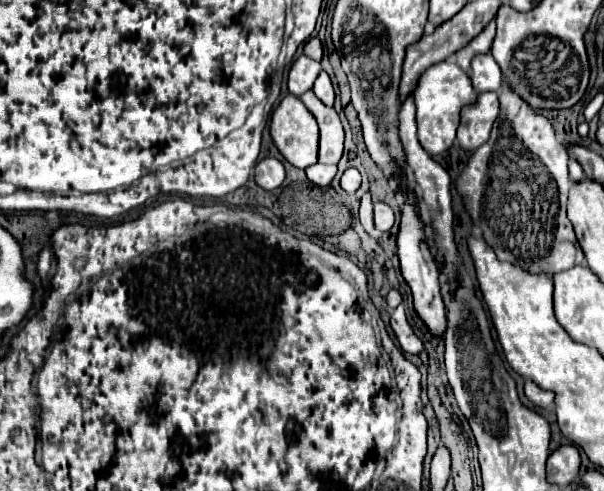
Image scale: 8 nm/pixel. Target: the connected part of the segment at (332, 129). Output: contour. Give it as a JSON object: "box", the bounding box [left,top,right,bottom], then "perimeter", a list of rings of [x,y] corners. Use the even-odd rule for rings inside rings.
{"box":[300,90,344,164],"perimeter":[[[312,90],[300,96],[304,106],[314,114],[318,128],[320,128],[320,148],[318,148],[318,162],[322,164],[338,164],[342,156],[342,142],[344,142],[344,130],[338,118],[338,112],[334,108],[324,106]]]}

